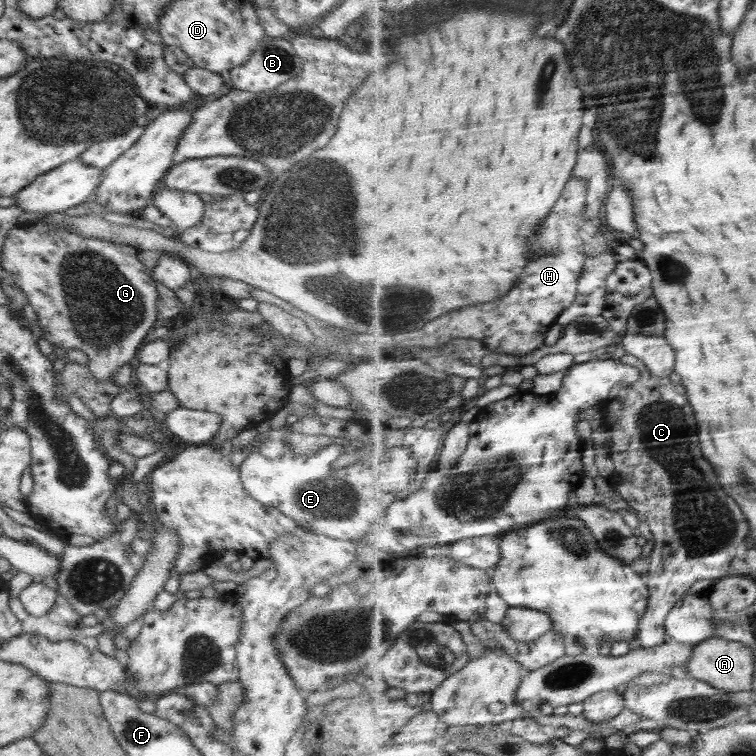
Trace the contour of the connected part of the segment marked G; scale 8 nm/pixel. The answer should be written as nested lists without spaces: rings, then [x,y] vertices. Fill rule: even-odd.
[[[25,222],[11,228],[6,234],[2,247],[1,266],[5,272],[10,274],[13,281],[26,295],[28,305],[32,306],[36,315],[38,315],[38,323],[44,332],[44,339],[48,343],[60,347],[62,350],[78,349],[88,355],[90,362],[86,367],[91,371],[91,374],[101,382],[112,382],[113,373],[120,369],[122,365],[129,364],[138,350],[138,346],[142,344],[150,329],[154,329],[160,324],[158,313],[162,309],[160,305],[160,296],[154,284],[155,280],[150,277],[150,272],[146,270],[146,266],[138,259],[140,250],[135,249],[126,243],[118,243],[118,241],[106,241],[98,239],[98,237],[90,238],[80,235],[80,233],[72,233],[70,229],[58,225],[58,223],[41,223],[41,222]]]

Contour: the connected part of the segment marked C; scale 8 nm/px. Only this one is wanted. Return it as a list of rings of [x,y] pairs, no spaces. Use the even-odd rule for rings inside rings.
[[[634,354],[624,355],[621,361],[640,368],[643,376],[635,384],[636,390],[613,390],[606,405],[608,414],[604,416],[613,426],[612,434],[618,436],[614,440],[628,440],[614,442],[614,446],[609,446],[611,456],[618,466],[618,470],[614,471],[618,491],[624,504],[646,514],[649,530],[655,538],[654,550],[650,555],[652,570],[645,574],[651,593],[650,604],[646,616],[642,617],[639,639],[643,648],[658,648],[668,638],[667,618],[671,610],[681,604],[682,597],[692,586],[697,586],[700,580],[717,581],[731,575],[732,562],[742,555],[744,538],[751,534],[752,528],[745,511],[742,512],[738,502],[724,492],[724,488],[718,484],[718,474],[714,466],[702,454],[698,437],[700,428],[696,420],[696,410],[690,404],[688,388],[682,386],[682,383],[674,384],[669,378],[653,374],[649,371],[649,366]]]

